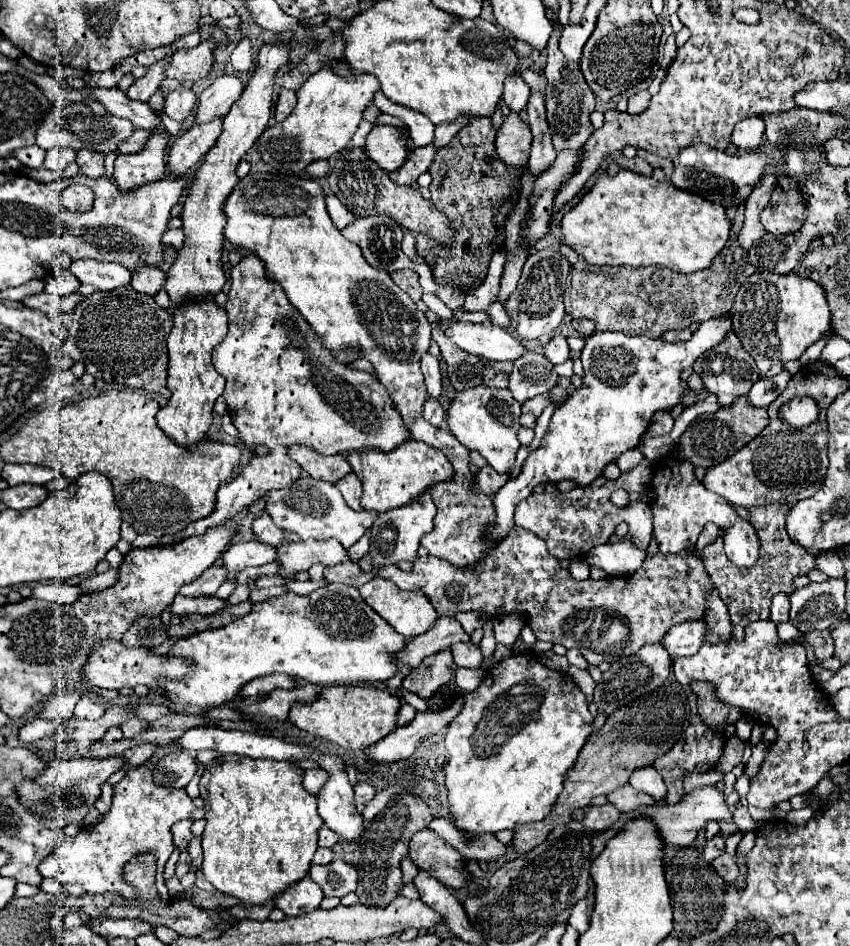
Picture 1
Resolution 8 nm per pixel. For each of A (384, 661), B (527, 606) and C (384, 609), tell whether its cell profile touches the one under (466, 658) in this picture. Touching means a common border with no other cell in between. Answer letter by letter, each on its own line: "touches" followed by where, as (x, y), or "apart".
A: apart
B: apart
C: apart

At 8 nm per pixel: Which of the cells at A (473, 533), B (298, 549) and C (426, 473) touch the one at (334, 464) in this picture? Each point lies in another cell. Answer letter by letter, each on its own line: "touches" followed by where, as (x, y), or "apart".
A: apart
B: apart
C: touches (349, 463)

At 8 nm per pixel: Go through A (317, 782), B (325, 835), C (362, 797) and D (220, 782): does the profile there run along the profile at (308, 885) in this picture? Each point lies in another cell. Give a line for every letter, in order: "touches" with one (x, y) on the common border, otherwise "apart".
A: apart
B: apart
C: apart
D: touches (289, 886)

